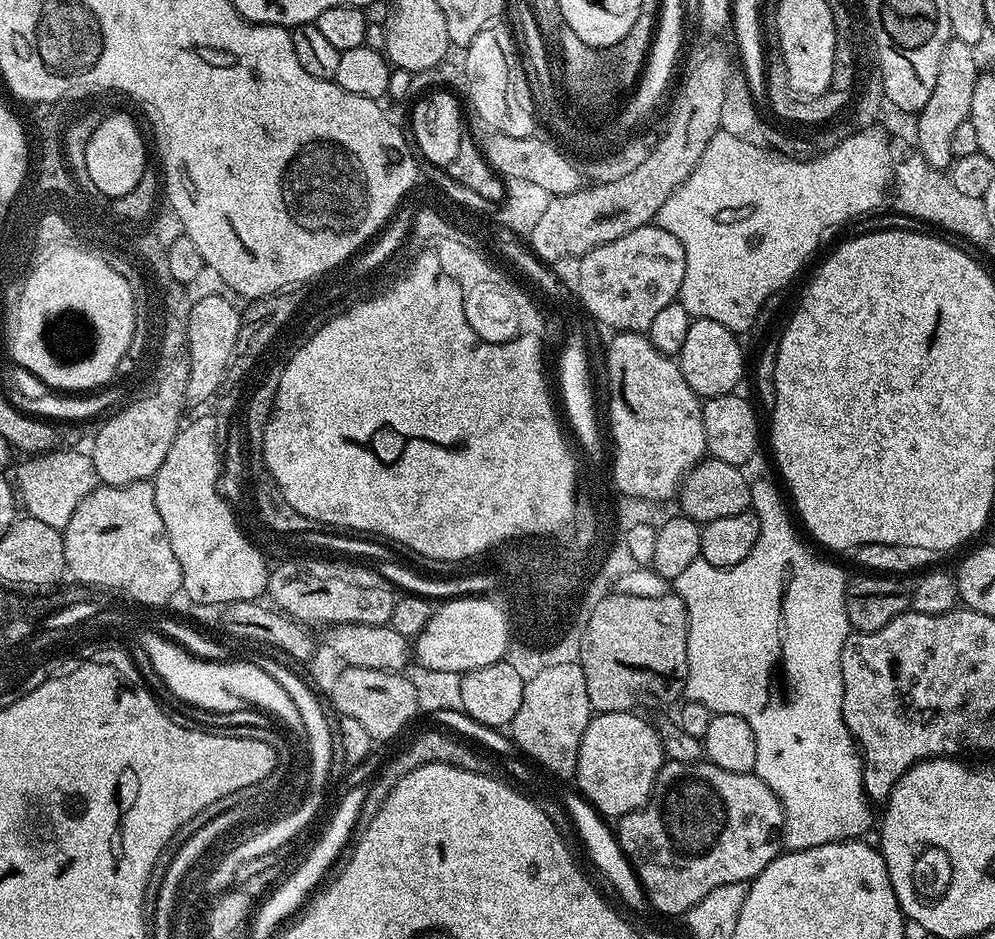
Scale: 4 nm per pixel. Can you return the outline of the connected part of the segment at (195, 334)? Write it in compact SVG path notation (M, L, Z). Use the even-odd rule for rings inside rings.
M204 296L201 300L198 298L192 300L192 309L189 314L189 324L188 324L188 334L189 334L189 352L190 352L190 382L186 382L186 401L189 405L192 404L204 404L208 399L215 397L217 393L220 391L220 387L222 386L222 373L224 373L224 363L225 360L228 359L228 352L231 352L231 348L233 348L233 341L235 337L239 334L239 328L241 324L241 309L236 309L234 305L231 304L230 301L227 300L224 296Z

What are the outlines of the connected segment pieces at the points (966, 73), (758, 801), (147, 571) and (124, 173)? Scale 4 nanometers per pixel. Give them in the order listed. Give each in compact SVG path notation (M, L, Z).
M959 42L949 43L945 47L930 98L924 103L914 120L916 134L920 138L920 144L923 145L924 153L927 153L928 160L933 164L942 164L946 168L954 159L950 150L950 138L954 138L954 134L969 119L971 92L976 86L974 82L976 60L972 57L972 52L973 49L969 45Z
M701 758L695 762L690 760L674 760L665 759L662 767L658 770L656 781L652 787L652 796L647 804L643 804L638 810L628 812L626 815L619 817L614 824L614 833L617 842L621 846L625 857L632 864L633 870L636 872L640 885L647 895L647 903L658 911L665 912L668 916L676 916L679 914L687 914L693 906L710 892L722 884L739 884L741 882L751 882L760 875L760 872L769 864L775 856L779 856L782 848L777 843L778 837L781 835L784 826L784 807L780 805L780 800L774 794L774 790L770 790L770 786L766 786L766 782L762 782L759 776L752 772L731 772L730 770L722 770L722 766L713 764L707 759Z
M139 480L137 484L114 486L105 484L98 486L89 496L78 502L78 510L70 514L70 522L62 530L64 549L66 550L67 575L81 584L97 584L103 588L119 585L138 596L140 600L170 600L182 588L182 574L178 566L178 558L174 558L174 550L170 546L170 538L166 534L166 526L162 526L162 514L158 514L158 506L154 498L152 484Z
M116 112L113 116L112 114L105 115L98 128L90 134L89 142L85 146L85 168L89 171L91 181L98 186L102 194L115 198L134 191L139 179L149 167L148 152L144 146L146 146L146 140L139 132L139 123L136 120L132 121L124 112Z

